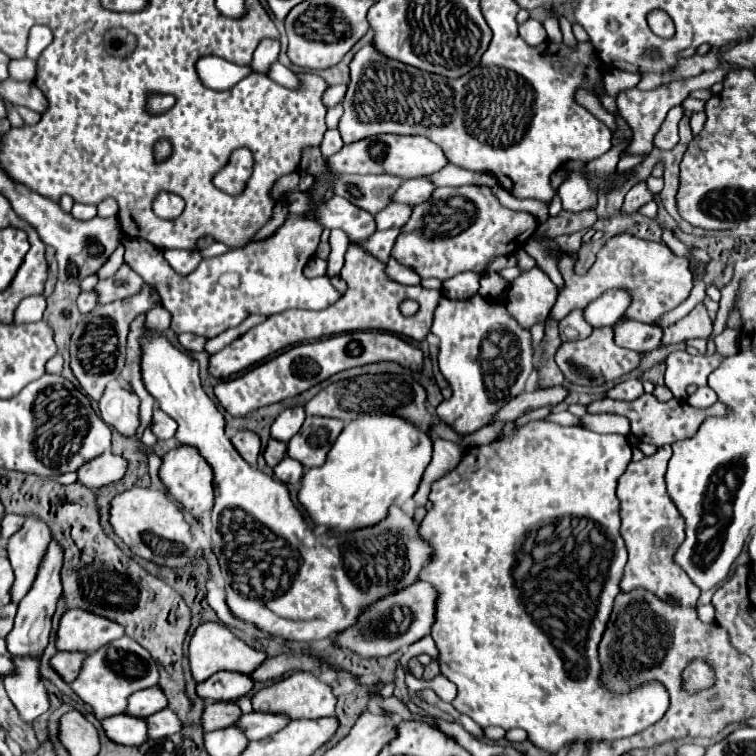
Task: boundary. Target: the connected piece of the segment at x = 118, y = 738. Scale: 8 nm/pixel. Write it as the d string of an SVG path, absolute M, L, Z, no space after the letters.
M117 714L117 716L103 720L101 724L103 724L107 736L117 744L139 746L149 740L145 718L131 716L131 714Z

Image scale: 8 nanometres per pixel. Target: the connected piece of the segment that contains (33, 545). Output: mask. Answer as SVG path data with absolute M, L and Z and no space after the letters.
M29 514L23 528L9 538L7 556L15 570L15 584L11 594L15 604L19 604L19 600L31 588L49 540L51 540L49 526L41 522L35 514Z

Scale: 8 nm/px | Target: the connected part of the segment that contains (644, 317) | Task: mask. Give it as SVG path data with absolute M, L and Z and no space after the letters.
M619 234L605 242L601 252L597 254L597 262L589 270L587 276L577 276L574 273L574 261L566 253L558 256L559 270L565 278L565 290L559 292L559 298L549 314L549 320L559 322L565 318L573 308L585 308L589 302L597 300L605 290L611 288L625 288L629 290L633 302L629 310L625 312L631 320L639 322L655 322L661 314L673 310L683 300L689 298L689 292L693 288L693 274L689 272L689 262L685 258L675 256L665 244L661 242L649 242L635 238L631 234Z

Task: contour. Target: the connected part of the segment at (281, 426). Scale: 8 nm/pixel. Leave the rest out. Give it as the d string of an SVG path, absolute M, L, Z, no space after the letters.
M293 406L293 408L287 408L283 410L277 420L273 422L271 426L271 436L275 440L283 440L283 442L289 442L301 428L305 420L305 408L303 406Z

